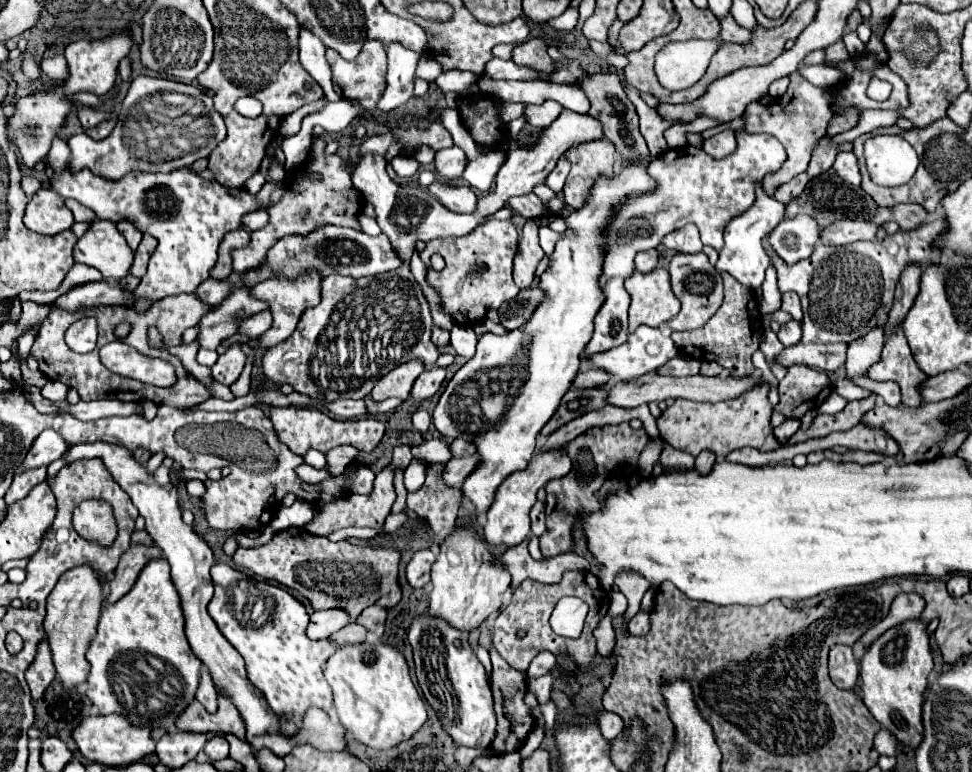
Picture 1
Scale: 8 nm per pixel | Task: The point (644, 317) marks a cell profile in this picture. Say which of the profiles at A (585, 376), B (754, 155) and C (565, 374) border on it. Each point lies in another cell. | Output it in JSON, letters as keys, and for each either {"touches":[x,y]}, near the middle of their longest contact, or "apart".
{"A":"apart","B":{"touches":[629,301]},"C":"apart"}

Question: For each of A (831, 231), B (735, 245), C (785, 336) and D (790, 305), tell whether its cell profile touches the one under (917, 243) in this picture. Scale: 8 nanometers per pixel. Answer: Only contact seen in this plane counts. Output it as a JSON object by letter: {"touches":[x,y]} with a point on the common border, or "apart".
{"A":{"touches":[847,243]},"B":{"touches":[764,249]},"C":{"touches":[800,338]},"D":{"touches":[799,300]}}

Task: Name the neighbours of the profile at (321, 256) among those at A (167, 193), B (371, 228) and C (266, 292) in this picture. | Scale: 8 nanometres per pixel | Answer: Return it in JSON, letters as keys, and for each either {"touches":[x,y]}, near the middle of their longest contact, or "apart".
{"A":{"touches":[201,283]},"B":{"touches":[369,233]},"C":{"touches":[287,278]}}

